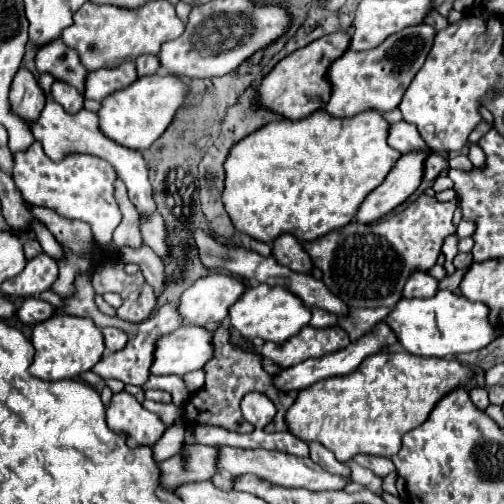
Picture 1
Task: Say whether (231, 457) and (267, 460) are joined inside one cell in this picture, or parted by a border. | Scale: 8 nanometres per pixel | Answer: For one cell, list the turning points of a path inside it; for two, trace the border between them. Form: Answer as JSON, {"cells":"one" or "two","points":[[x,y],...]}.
{"cells":"one","points":[[248,465]]}

